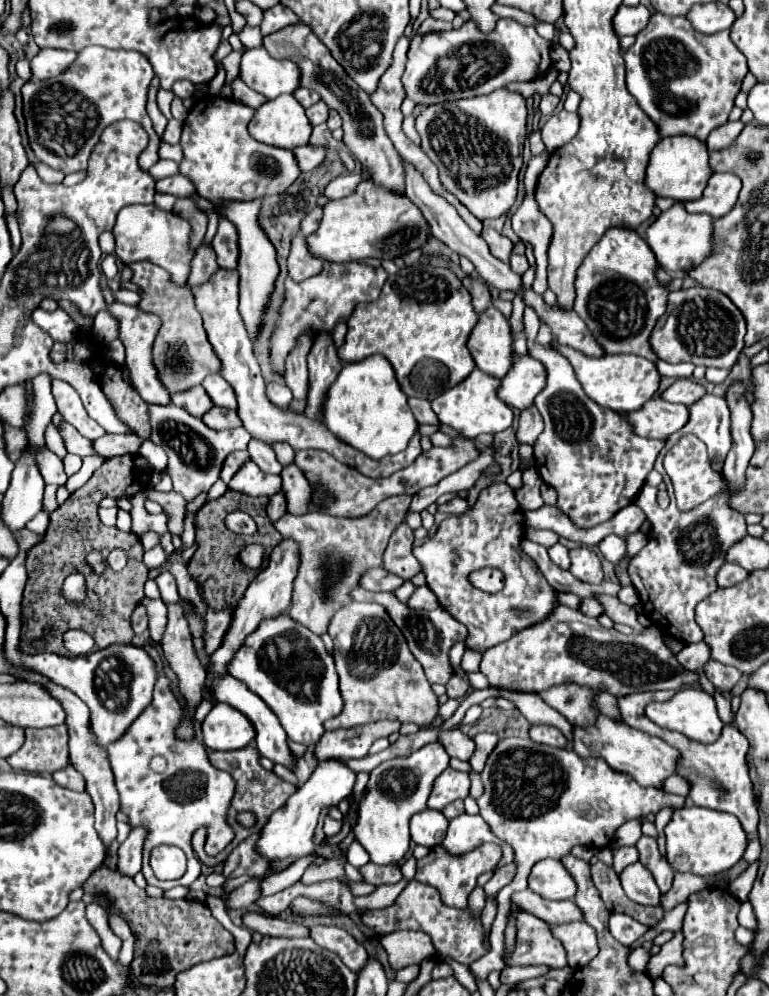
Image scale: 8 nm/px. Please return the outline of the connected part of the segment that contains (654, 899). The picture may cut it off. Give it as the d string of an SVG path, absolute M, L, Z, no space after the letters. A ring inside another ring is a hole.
M640 862L628 866L620 874L620 880L622 880L622 888L630 900L644 904L644 906L660 904L660 890L654 882L654 876L650 876L650 872Z

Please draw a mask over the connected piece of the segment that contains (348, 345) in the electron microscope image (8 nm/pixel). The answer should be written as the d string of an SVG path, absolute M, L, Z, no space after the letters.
M424 264L406 266L388 276L382 296L374 304L358 304L354 308L338 356L348 364L382 354L392 364L406 396L434 400L476 368L466 348L476 320L478 314L470 304L470 294L452 270Z

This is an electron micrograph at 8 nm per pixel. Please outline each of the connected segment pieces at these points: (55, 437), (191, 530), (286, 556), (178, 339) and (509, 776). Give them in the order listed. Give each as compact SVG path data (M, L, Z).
M52 422L48 424L44 433L44 438L47 447L56 455L58 455L60 459L63 459L67 454L67 451L60 434Z
M188 514L184 519L184 534L182 534L182 542L184 542L184 546L182 548L178 548L176 550L176 554L174 556L180 556L186 548L190 548L195 541L195 515Z
M282 540L282 544L274 548L274 552L270 554L268 568L256 576L256 580L248 586L244 598L234 608L232 622L222 640L222 648L214 652L216 672L228 672L228 664L234 658L234 652L242 646L242 640L257 629L262 620L276 618L288 610L296 570L298 570L298 546L294 540Z
M148 260L134 262L130 264L130 268L134 270L132 282L140 288L138 308L150 314L158 314L162 320L162 328L158 330L158 336L154 340L152 360L154 360L154 366L158 368L158 378L162 380L162 384L166 384L166 390L170 392L170 396L184 388L194 388L202 384L202 380L210 374L220 374L218 356L214 356L210 348L208 336L202 326L202 318L194 306L192 294L186 288L174 288L174 284L170 284L170 274L164 268L150 264Z
M530 738L500 740L486 762L482 784L484 794L478 798L480 814L490 830L512 846L516 876L496 896L497 914L491 927L489 953L470 965L479 980L486 980L490 972L505 967L502 954L510 896L528 888L530 868L538 860L560 860L576 844L606 846L624 822L656 814L664 806L682 808L686 802L682 796L642 788L630 774L610 768L602 758L582 758L574 750L542 746Z

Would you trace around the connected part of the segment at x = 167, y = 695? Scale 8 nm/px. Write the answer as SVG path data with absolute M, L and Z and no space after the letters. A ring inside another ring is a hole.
M162 676L158 682L156 682L156 688L154 688L154 700L152 704L138 716L138 720L128 728L128 732L112 742L108 746L108 758L112 760L112 772L114 772L114 778L116 778L116 788L118 788L118 794L120 797L120 810L124 814L128 814L130 818L130 826L146 826L150 832L148 832L148 838L144 842L144 860L142 860L142 874L146 876L146 882L148 884L154 884L154 886L160 886L164 890L170 890L174 886L190 886L201 874L201 865L199 859L193 852L191 845L192 834L196 828L204 826L207 829L207 839L205 843L205 851L210 856L216 856L220 853L228 844L230 840L234 838L234 832L232 828L226 824L226 810L228 810L228 804L234 796L234 786L232 786L232 776L226 774L226 772L220 772L216 770L208 758L206 758L206 748L204 744L200 744L198 740L192 740L192 742L184 742L184 740L178 740L176 734L174 734L174 728L178 726L182 718L182 706L180 702L176 700L176 696L172 694L170 690L170 682L166 676ZM158 844L172 844L172 846L178 846L184 850L184 854L187 857L187 869L186 874L180 878L180 880L172 880L172 882L162 882L154 876L148 860L150 860L150 850Z

